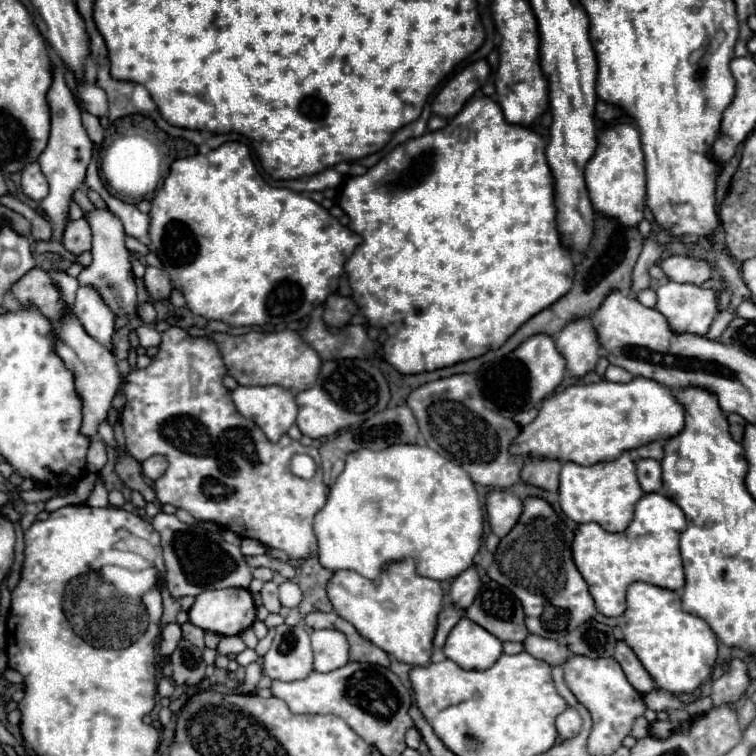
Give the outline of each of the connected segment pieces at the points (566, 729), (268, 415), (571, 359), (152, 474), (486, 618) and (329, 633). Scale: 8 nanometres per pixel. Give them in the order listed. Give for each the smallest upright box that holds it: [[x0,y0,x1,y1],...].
[[557,707,581,739],[233,385,295,443],[555,321,599,379],[141,455,167,481],[465,579,529,641],[311,629,349,673]]

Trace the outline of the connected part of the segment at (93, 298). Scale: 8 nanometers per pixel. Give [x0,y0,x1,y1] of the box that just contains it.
[73,287,115,351]

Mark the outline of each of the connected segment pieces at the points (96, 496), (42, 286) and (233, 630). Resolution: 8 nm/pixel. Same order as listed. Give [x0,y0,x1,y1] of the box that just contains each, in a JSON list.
[[87,479,109,507],[11,269,65,321],[189,589,255,637]]

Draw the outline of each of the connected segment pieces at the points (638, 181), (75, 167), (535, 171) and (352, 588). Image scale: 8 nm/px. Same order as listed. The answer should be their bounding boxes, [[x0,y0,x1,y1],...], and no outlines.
[[585,125,645,227],[39,69,93,241],[339,97,575,375],[327,559,443,667]]

